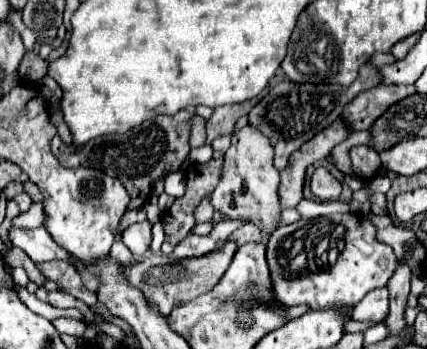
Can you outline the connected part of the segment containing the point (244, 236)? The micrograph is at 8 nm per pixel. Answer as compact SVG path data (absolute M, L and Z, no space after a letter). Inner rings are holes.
M243 225L241 229L237 229L229 239L231 241L235 241L239 247L241 245L245 245L245 243L249 243L249 241L257 241L257 235L261 235L261 231L257 229L257 225Z

